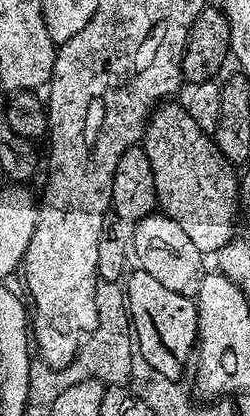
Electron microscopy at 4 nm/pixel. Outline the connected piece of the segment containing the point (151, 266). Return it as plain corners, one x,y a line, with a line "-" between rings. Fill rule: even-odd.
156,212
148,218
142,218
134,223
131,231
131,249
133,258
137,261
138,269
149,272
165,288
173,292
181,292
181,296
195,298
203,283
205,255
202,250
189,240
189,236
181,229
181,224
173,220
168,214

